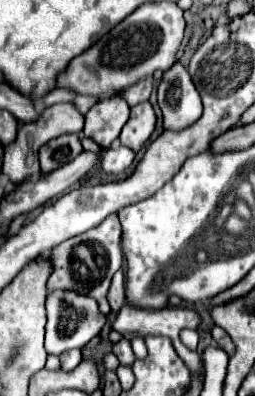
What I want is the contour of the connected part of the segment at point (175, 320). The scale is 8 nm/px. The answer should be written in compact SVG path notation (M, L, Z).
M124 305L122 311L116 315L114 319L114 329L120 331L126 339L134 339L134 337L148 337L148 335L164 335L164 337L170 337L176 353L182 357L182 361L186 363L186 367L192 371L192 375L200 375L202 371L202 363L200 363L200 355L190 351L188 347L182 345L180 341L180 331L182 329L198 329L202 317L194 311L194 309L182 309L182 307L168 307L168 309L162 309L162 311L146 311L146 309L136 309L136 307L128 307Z

